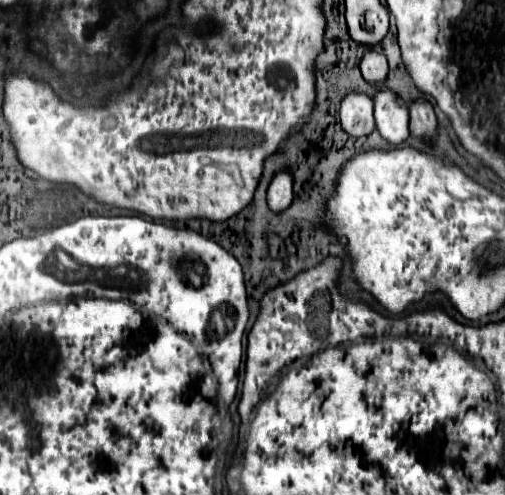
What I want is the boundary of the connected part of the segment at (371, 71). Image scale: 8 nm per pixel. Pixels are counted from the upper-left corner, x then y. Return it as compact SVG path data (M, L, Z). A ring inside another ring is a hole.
M369 49L363 53L361 73L369 83L381 83L387 77L387 71L387 57L381 51Z

